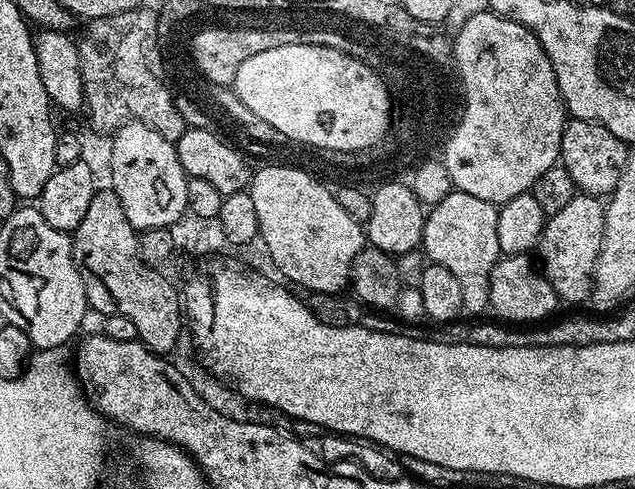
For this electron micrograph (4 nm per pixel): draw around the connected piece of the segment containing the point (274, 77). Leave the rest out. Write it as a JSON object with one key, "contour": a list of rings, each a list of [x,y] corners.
{"contour":[[[284,50],[258,53],[251,56],[251,60],[243,60],[231,88],[258,123],[266,122],[268,129],[278,129],[293,141],[315,148],[368,151],[369,146],[375,145],[384,136],[389,126],[391,104],[386,102],[383,93],[386,84],[385,78],[372,67],[355,68],[354,63],[339,60],[338,54]]]}

